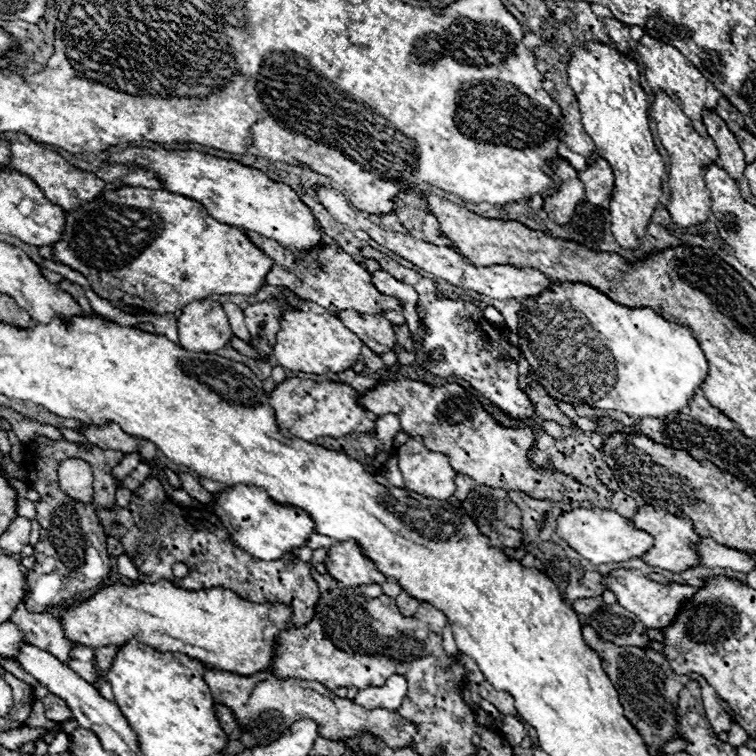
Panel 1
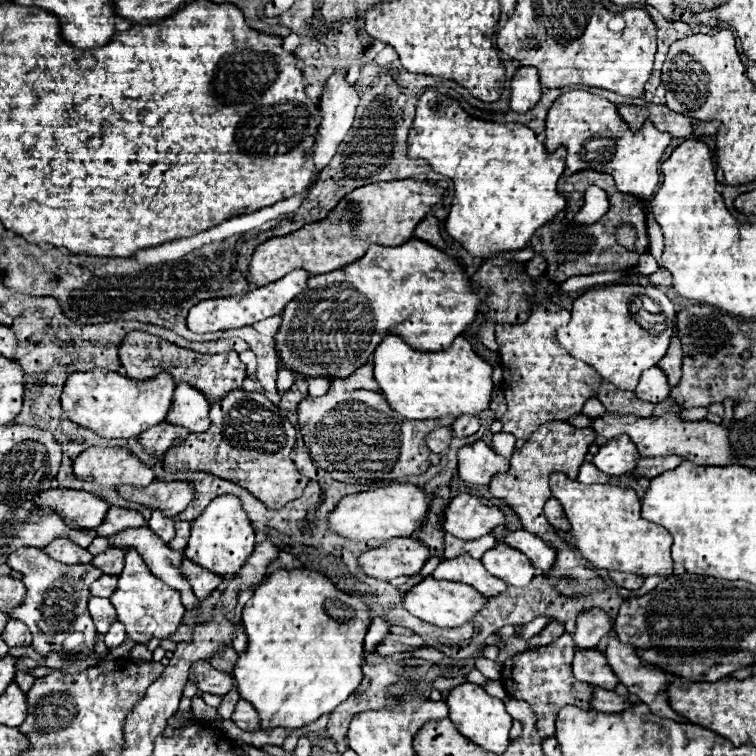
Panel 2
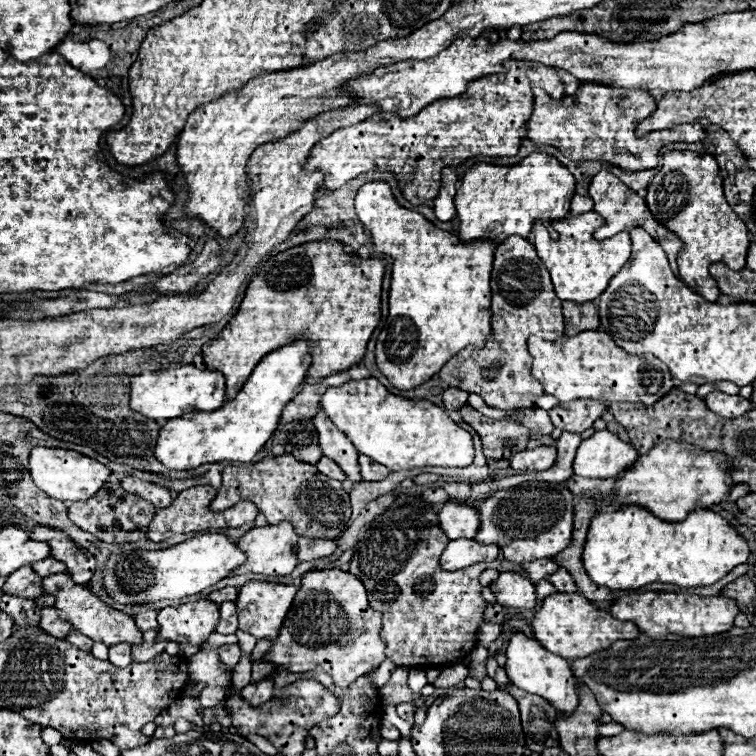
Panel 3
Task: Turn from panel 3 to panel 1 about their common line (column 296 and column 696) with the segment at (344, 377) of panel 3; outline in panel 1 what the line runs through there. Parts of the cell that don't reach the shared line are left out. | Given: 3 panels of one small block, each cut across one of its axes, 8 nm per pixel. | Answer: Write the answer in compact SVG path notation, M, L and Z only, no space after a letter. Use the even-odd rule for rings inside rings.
M702 394L692 398L692 402L690 402L690 416L694 420L698 420L700 424L706 424L706 426L712 426L712 428L741 432L740 427L735 422L732 422L726 414L718 412L714 406L710 406Z

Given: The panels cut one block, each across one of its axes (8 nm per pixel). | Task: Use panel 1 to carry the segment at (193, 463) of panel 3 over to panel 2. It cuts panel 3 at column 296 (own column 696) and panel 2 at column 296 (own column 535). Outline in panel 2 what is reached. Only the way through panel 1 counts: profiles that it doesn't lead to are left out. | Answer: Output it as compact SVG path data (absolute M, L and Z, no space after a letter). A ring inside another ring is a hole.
M412 238L402 246L370 246L368 252L350 266L328 274L310 276L308 288L290 302L282 314L282 324L274 336L280 360L298 376L350 376L358 366L366 364L384 336L402 336L412 348L424 352L446 350L452 340L462 334L476 318L486 300L486 290L474 290L464 266L442 250Z

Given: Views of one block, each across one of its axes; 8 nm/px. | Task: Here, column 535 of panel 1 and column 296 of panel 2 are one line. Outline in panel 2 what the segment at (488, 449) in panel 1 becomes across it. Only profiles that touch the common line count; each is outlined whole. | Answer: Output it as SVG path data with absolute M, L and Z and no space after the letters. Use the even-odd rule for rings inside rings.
M242 388L228 392L220 402L212 404L210 422L206 432L188 434L182 444L164 454L166 470L200 470L236 482L258 496L270 510L278 510L302 496L310 480L296 470L290 458L296 444L296 428L264 394Z

